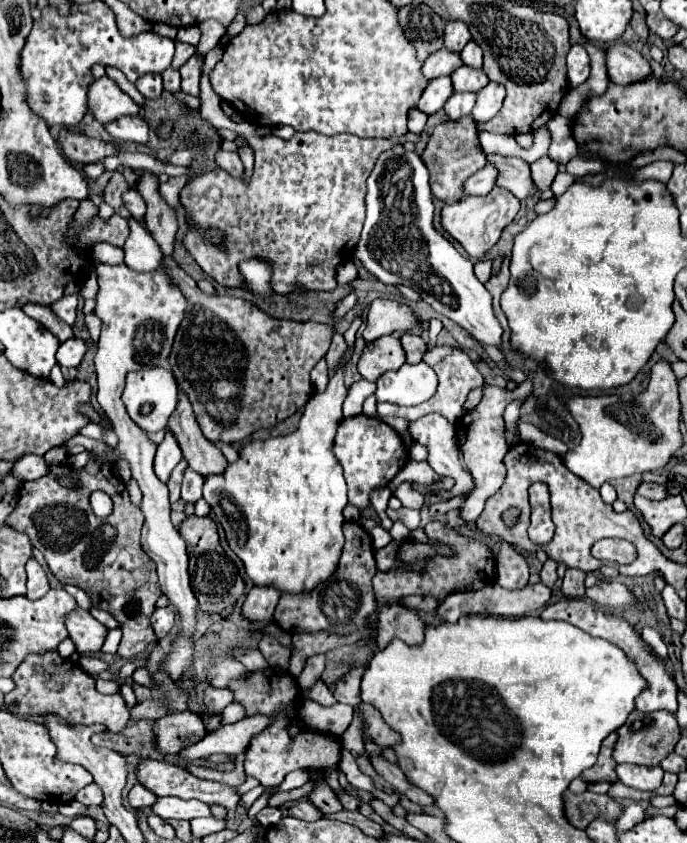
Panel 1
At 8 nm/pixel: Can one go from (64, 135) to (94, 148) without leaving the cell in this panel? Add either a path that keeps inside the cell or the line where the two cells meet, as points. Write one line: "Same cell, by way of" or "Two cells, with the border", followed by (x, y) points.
Same cell, by way of (79, 143)

